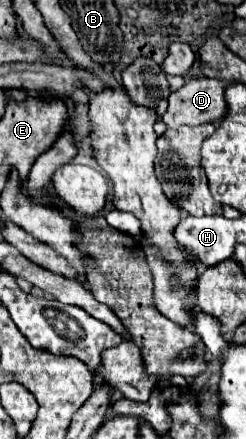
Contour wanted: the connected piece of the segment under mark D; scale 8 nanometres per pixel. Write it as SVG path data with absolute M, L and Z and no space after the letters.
M191 79L169 97L169 107L163 115L167 127L181 125L203 125L221 121L227 115L225 81L217 79Z

